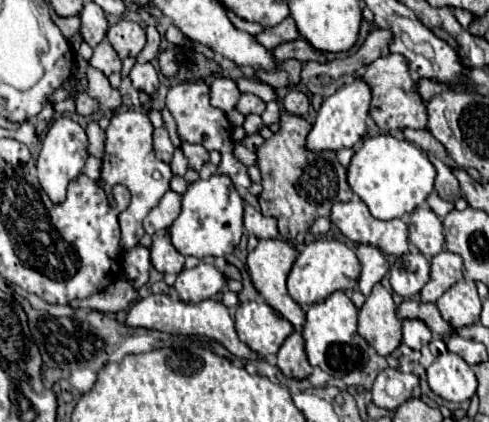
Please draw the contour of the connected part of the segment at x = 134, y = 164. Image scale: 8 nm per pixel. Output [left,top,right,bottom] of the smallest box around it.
[101,111,171,251]

